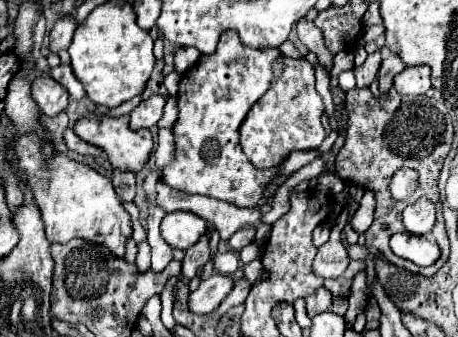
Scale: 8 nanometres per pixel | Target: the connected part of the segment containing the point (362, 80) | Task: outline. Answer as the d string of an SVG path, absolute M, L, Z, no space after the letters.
M374 53L374 55L368 55L366 63L362 67L354 67L354 75L356 75L356 87L360 89L366 89L370 87L370 83L376 79L376 73L378 73L378 65L380 65L382 57L380 53Z

